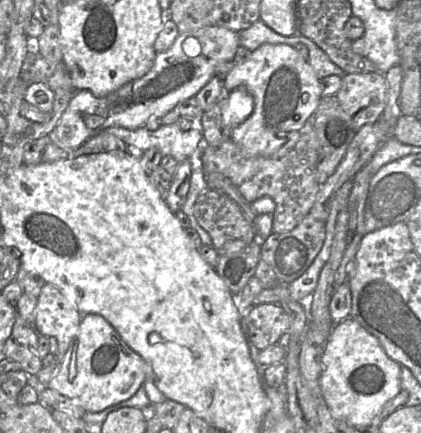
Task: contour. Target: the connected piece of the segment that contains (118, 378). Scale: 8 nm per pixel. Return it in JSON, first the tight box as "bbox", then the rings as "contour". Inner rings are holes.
{"bbox":[47,314,146,412],"contour":[[[83,314],[78,333],[71,342],[58,373],[49,381],[47,388],[76,400],[86,412],[100,412],[132,397],[146,379],[144,360],[122,340],[114,327],[98,314]]]}

